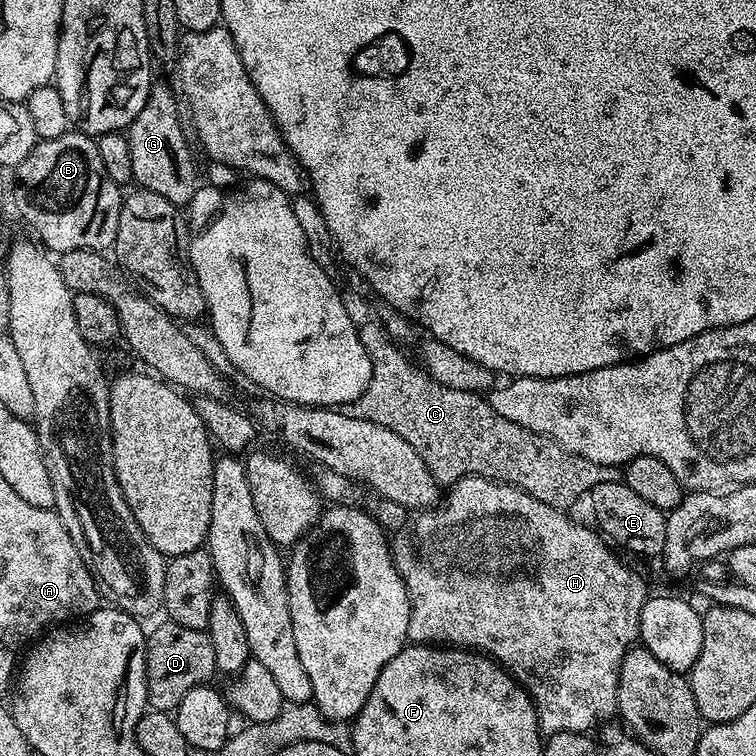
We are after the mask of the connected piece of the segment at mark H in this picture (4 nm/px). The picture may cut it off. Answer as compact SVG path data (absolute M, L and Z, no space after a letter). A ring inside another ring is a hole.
M464 476L447 489L446 495L435 507L431 510L417 511L413 515L416 517L409 522L408 528L402 529L390 540L392 561L396 564L397 574L404 579L410 598L409 641L412 644L466 648L491 656L519 684L527 686L528 695L536 703L540 731L544 734L553 732L588 734L593 731L592 727L595 729L597 725L611 717L608 715L616 712L616 691L622 658L628 649L640 640L642 606L648 601L650 595L650 589L644 585L643 578L626 561L619 560L615 556L617 553L610 547L609 541L595 527L587 528L586 525L571 520L568 515L567 511L550 506L546 502L538 502L538 498L526 494L514 484L493 480L486 476ZM532 676L536 679L536 684L530 683Z

